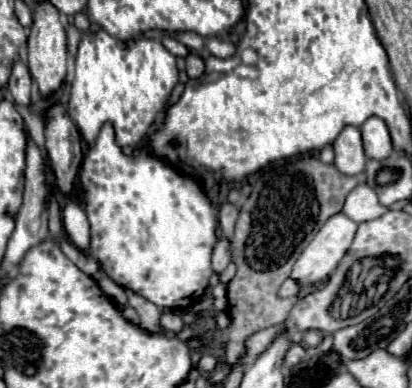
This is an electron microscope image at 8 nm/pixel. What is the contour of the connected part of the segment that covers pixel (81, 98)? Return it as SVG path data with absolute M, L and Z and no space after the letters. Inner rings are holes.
M103 30L87 32L79 42L75 60L69 116L89 144L93 144L105 122L113 122L117 144L131 146L145 138L177 82L175 56L161 42L141 38L125 44Z

